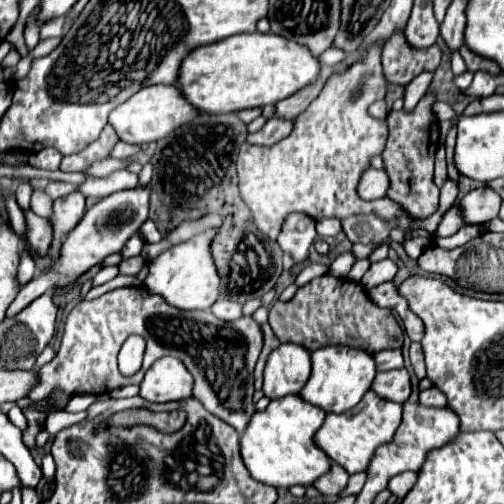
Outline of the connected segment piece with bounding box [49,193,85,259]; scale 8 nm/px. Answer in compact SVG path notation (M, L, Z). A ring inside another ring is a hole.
M71 193L71 195L55 201L55 213L51 217L55 237L53 237L53 245L49 251L49 255L53 259L59 253L59 247L63 243L65 235L81 221L83 215L85 215L85 197L81 193Z

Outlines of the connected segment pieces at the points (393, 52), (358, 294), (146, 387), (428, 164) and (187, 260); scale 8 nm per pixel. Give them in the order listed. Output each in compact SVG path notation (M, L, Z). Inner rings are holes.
M395 33L382 51L383 70L390 85L406 85L424 71L435 71L439 61L441 51L437 45L413 51L403 33Z
M321 275L299 287L287 303L275 301L269 313L269 325L281 343L297 343L309 351L325 345L347 345L369 351L371 355L383 349L403 347L403 329L389 309L377 307L361 283L347 277Z
M161 357L145 373L139 385L139 395L153 403L167 403L191 397L191 389L193 379L185 365L179 359Z
M427 91L413 111L401 109L387 115L389 139L385 151L381 153L385 173L389 175L387 197L395 199L395 203L401 203L401 207L405 207L405 211L409 211L409 215L415 219L429 217L439 207L439 189L433 183L433 161L439 145L439 121L433 113L435 101L435 91Z
M207 229L205 235L195 235L185 243L171 245L165 253L149 261L149 275L143 285L147 291L161 295L171 307L181 311L205 311L219 299L219 275L217 267L213 267L213 255L209 251L213 239L217 237L217 229Z

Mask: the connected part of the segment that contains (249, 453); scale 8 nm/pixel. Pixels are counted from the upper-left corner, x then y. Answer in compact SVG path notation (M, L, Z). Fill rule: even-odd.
M299 395L273 399L265 411L255 411L241 435L241 457L253 479L271 487L311 485L329 471L329 457L313 443L315 431L323 425L325 411L305 403Z

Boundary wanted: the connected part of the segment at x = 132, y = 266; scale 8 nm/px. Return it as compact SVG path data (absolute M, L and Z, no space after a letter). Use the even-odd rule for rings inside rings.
M133 257L133 259L125 259L119 267L121 267L121 273L125 273L125 275L137 275L141 271L143 263L145 263L143 257Z

